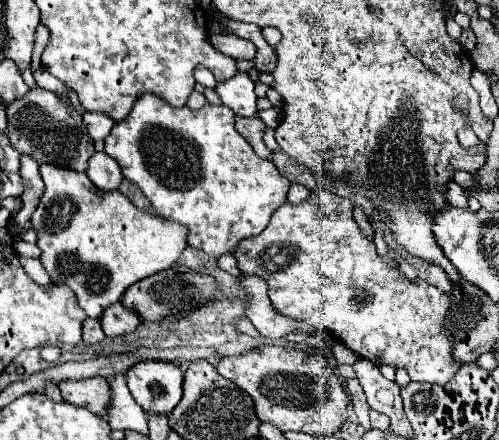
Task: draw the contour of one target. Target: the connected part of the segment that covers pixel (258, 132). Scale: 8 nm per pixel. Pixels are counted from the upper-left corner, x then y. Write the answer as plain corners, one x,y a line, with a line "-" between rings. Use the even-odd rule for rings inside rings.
235,116
235,130
239,134
243,134
243,138
247,138
247,142
253,146
253,150
257,152
257,156
263,156
267,160
273,158
273,152
265,146
263,142
263,130
265,130
265,122
259,116
253,118
241,118

